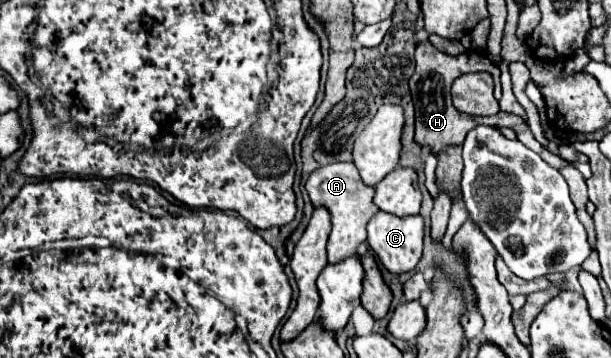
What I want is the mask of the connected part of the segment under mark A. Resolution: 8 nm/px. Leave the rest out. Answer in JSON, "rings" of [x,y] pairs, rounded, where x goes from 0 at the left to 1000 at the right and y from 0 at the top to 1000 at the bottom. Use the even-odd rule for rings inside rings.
{"rings":[[[547,453],[514,475],[501,508],[501,531],[514,575],[534,575],[543,603],[543,648],[537,665],[537,732],[556,732],[583,709],[586,687],[599,670],[599,626],[619,592],[609,564],[612,525],[596,514],[579,453]]]}

